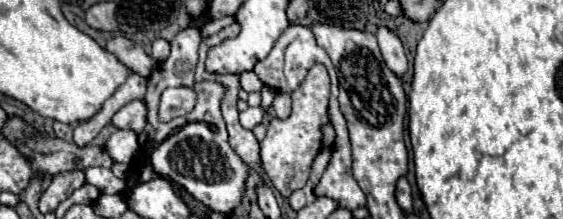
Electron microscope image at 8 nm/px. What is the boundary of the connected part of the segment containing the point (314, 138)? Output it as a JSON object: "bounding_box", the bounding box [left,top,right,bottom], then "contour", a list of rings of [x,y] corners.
{"bounding_box":[261,65,329,197],"contour":[[[323,65],[311,67],[303,85],[291,95],[293,97],[293,113],[289,119],[271,119],[267,127],[267,135],[261,141],[261,161],[267,179],[271,185],[283,195],[289,197],[295,189],[301,189],[307,183],[311,161],[315,153],[319,153],[321,145],[321,125],[329,123],[327,117],[327,101],[329,101],[329,75]]]}

